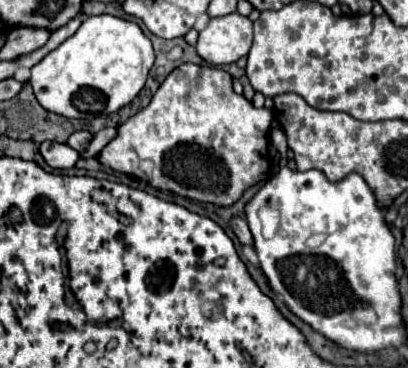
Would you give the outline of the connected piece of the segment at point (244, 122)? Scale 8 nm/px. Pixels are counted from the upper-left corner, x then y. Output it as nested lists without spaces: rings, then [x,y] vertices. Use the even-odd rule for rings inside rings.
[[[182,63],[164,79],[148,107],[118,125],[116,137],[98,153],[98,161],[114,171],[134,175],[158,191],[216,207],[232,207],[248,187],[258,185],[260,179],[270,175],[272,119],[270,109],[256,109],[244,95],[234,93],[232,75],[224,69]]]

